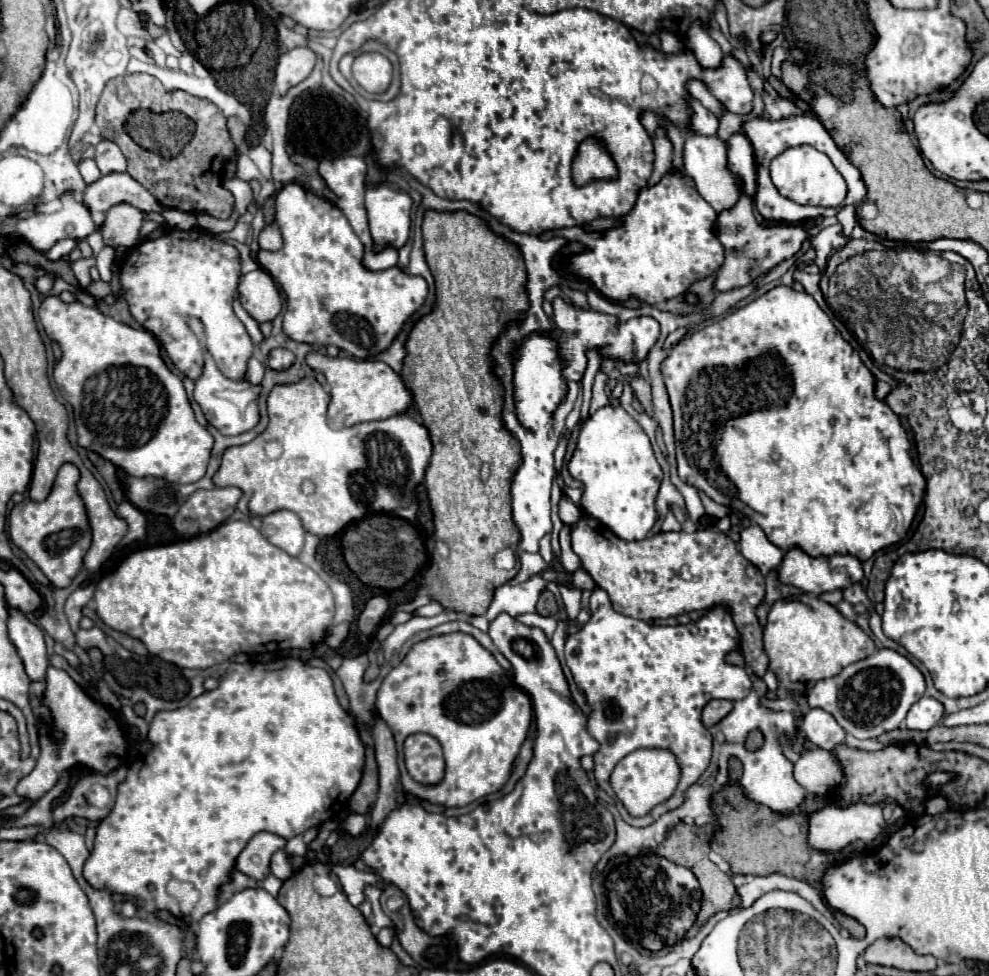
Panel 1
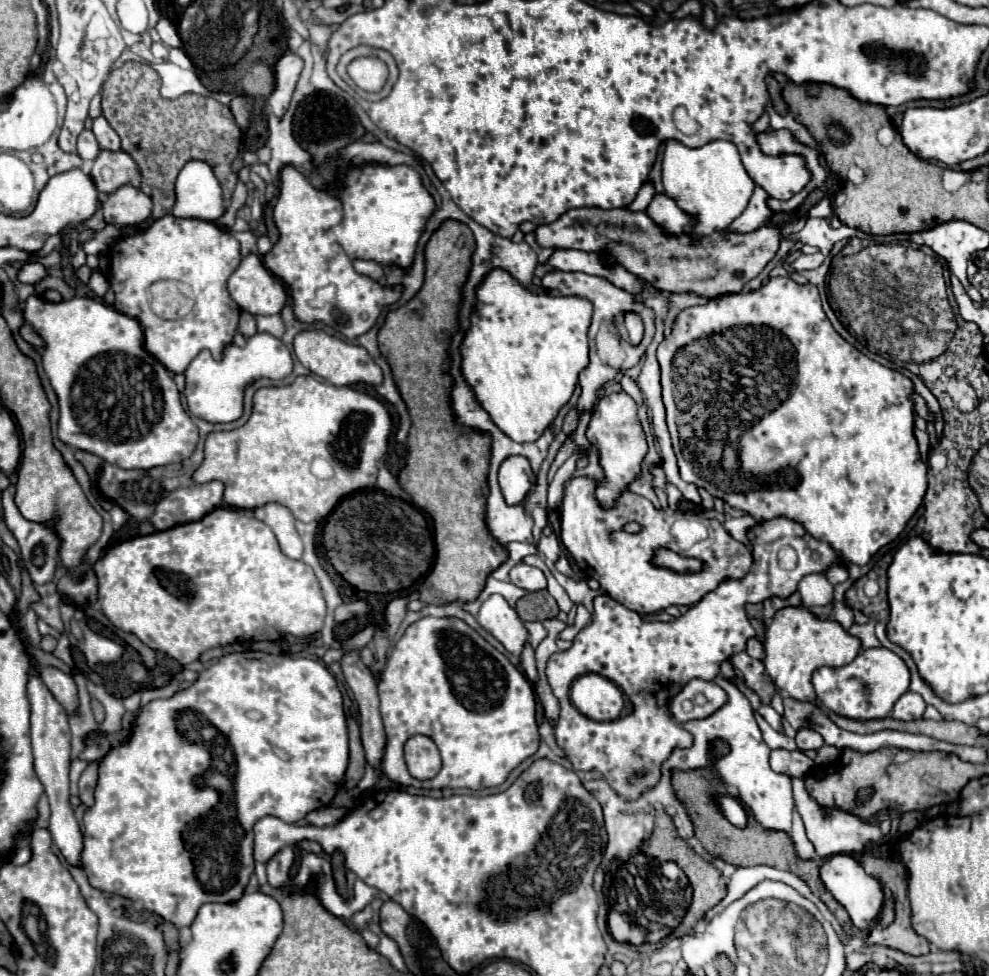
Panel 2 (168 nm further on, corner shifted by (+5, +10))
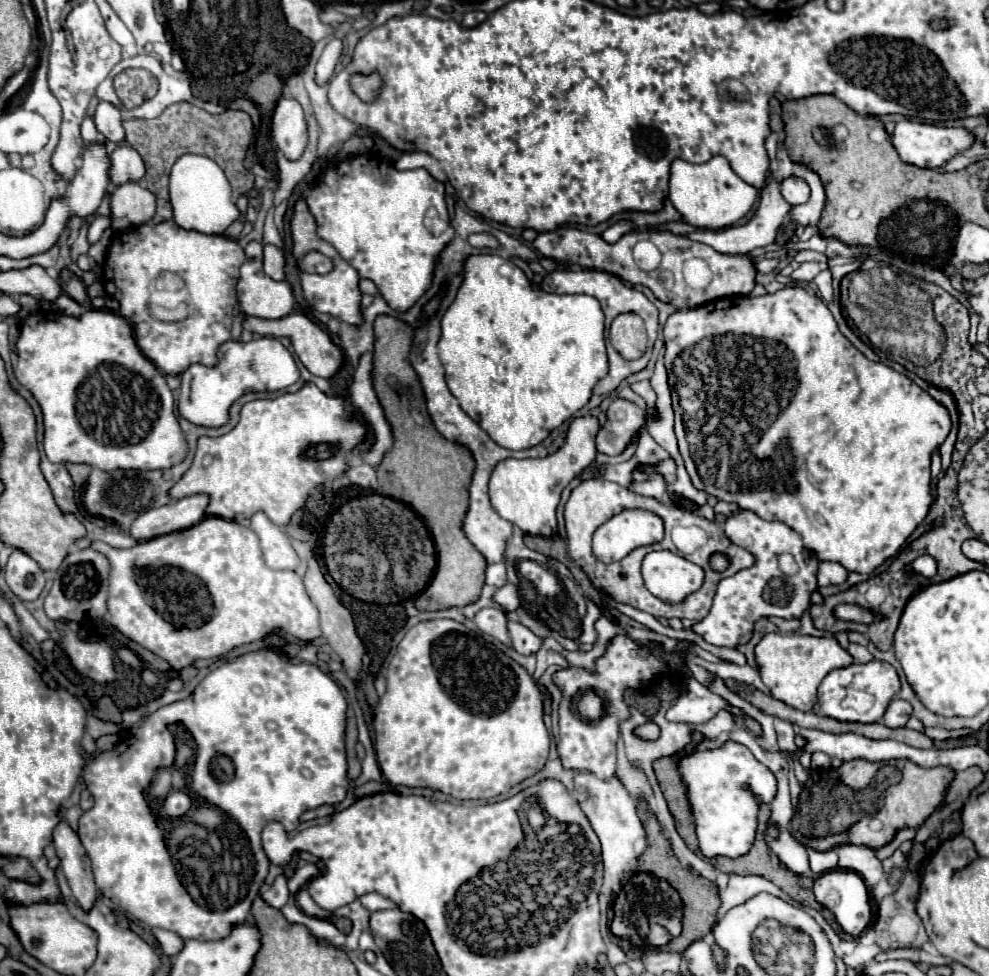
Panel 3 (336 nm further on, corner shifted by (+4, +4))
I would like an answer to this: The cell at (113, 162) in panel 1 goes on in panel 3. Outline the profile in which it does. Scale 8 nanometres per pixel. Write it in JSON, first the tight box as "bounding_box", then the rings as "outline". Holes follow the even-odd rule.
{"bounding_box":[95,102,125,142],"outline":[[[99,102],[97,110],[95,110],[95,124],[97,124],[97,130],[107,140],[121,142],[125,138],[121,110],[117,106],[113,106],[111,102]]]}

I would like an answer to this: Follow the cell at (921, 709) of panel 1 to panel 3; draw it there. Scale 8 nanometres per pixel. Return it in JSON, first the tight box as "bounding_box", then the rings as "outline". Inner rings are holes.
{"bounding_box":[883,698,911,728],"outline":[[[893,698],[883,714],[883,724],[889,728],[903,728],[909,716],[911,716],[911,704],[907,704],[905,700]]]}

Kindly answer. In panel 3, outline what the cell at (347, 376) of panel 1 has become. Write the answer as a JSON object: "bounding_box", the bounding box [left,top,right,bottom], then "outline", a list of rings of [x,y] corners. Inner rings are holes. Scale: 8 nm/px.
{"bounding_box":[243,312,341,378],"outline":[[[291,312],[279,320],[263,320],[263,318],[251,318],[247,316],[245,322],[243,322],[243,328],[255,332],[255,334],[261,334],[261,336],[275,336],[275,338],[289,338],[293,348],[295,348],[295,354],[299,356],[299,360],[305,364],[305,368],[315,374],[315,376],[321,376],[321,378],[331,378],[339,366],[341,366],[341,350],[331,342],[329,334],[317,326],[313,320],[309,320],[303,312]]]}

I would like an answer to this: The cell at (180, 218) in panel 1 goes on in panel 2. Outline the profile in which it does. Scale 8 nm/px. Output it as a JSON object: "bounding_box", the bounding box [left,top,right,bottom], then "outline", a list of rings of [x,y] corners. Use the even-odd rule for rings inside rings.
{"bounding_box":[102,186,152,226],"outline":[[[120,186],[102,202],[104,222],[114,226],[134,226],[152,214],[152,200],[134,186]]]}

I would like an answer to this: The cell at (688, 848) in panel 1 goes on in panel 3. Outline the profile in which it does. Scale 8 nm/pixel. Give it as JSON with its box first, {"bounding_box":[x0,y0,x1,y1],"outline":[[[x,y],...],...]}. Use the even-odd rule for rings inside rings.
{"bounding_box":[637,802,719,954],"outline":[[[639,802],[637,804],[637,814],[641,818],[641,824],[647,832],[647,848],[645,852],[639,856],[639,870],[641,872],[649,872],[649,874],[655,874],[657,878],[663,878],[667,880],[681,896],[683,900],[683,930],[677,938],[673,938],[669,944],[667,944],[667,950],[669,952],[677,952],[677,954],[683,954],[685,948],[699,940],[699,938],[705,938],[707,934],[711,934],[711,928],[715,926],[715,918],[717,918],[717,910],[719,910],[719,894],[717,894],[717,886],[701,876],[691,876],[691,870],[689,868],[683,868],[679,864],[679,860],[675,858],[675,854],[671,852],[671,846],[667,844],[653,812],[647,808],[647,802]]]}

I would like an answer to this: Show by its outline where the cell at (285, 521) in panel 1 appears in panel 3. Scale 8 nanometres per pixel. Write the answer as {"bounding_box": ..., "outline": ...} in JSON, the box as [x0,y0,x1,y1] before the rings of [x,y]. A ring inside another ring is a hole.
{"bounding_box":[249,512,299,570],"outline":[[[257,512],[249,520],[249,528],[259,536],[261,552],[269,568],[273,570],[295,570],[299,566],[299,556],[295,554],[291,540],[281,526],[271,524],[263,512]]]}

